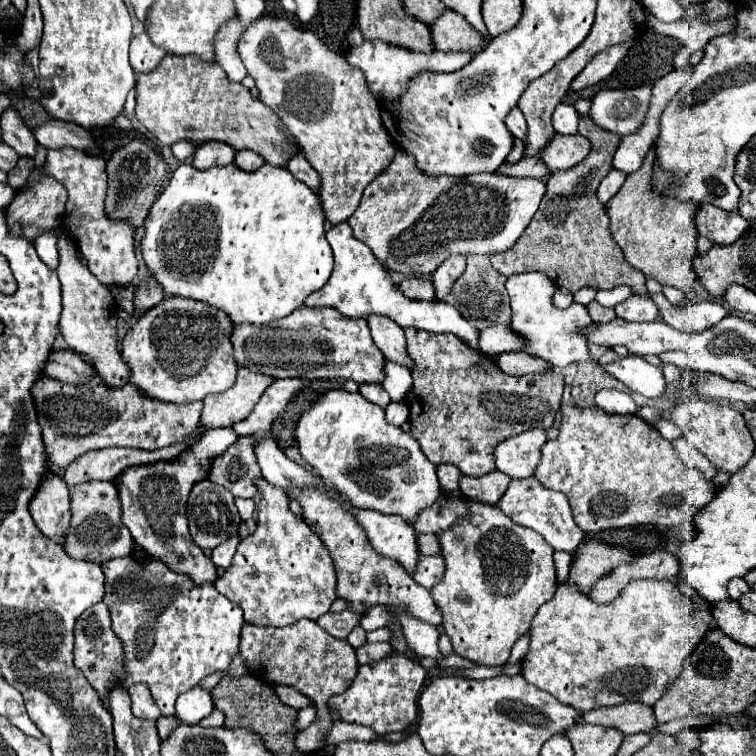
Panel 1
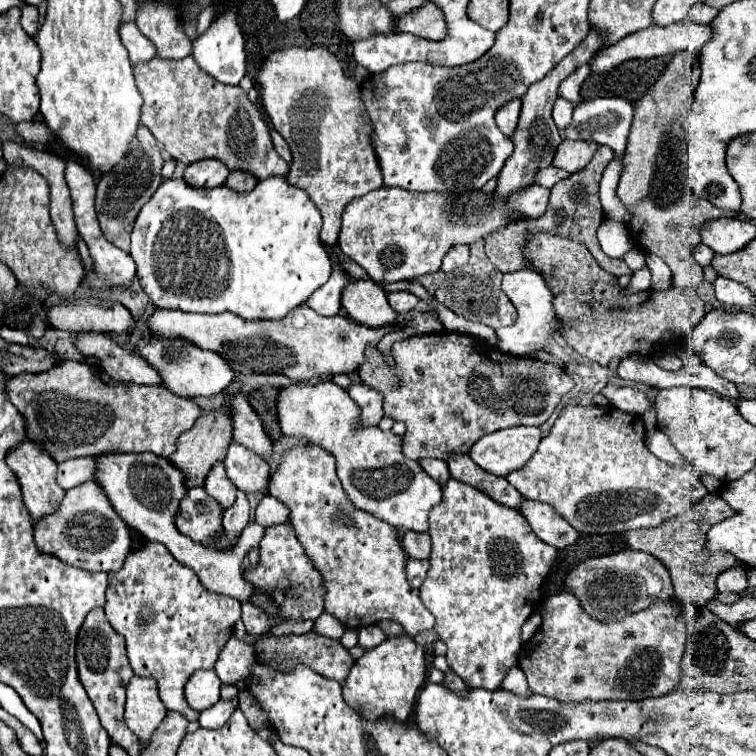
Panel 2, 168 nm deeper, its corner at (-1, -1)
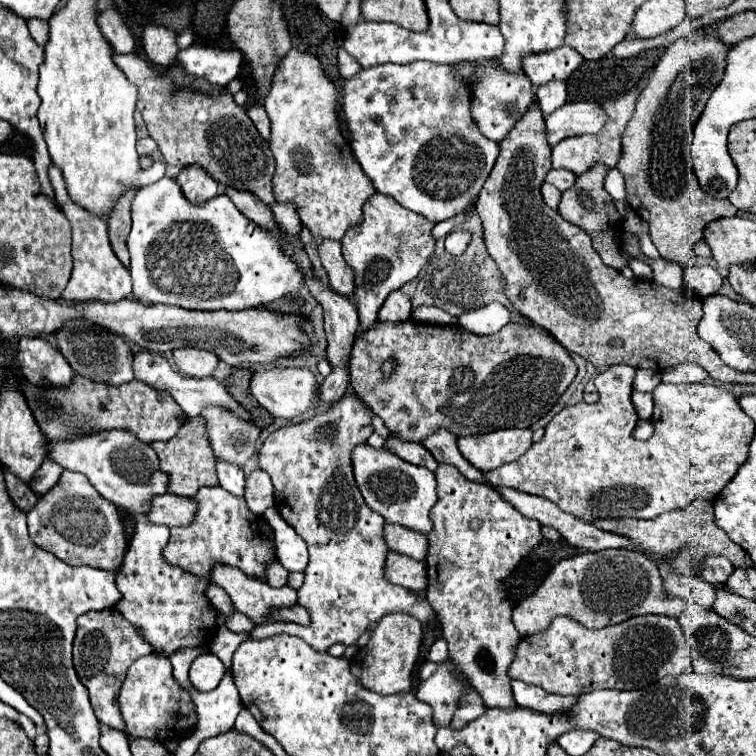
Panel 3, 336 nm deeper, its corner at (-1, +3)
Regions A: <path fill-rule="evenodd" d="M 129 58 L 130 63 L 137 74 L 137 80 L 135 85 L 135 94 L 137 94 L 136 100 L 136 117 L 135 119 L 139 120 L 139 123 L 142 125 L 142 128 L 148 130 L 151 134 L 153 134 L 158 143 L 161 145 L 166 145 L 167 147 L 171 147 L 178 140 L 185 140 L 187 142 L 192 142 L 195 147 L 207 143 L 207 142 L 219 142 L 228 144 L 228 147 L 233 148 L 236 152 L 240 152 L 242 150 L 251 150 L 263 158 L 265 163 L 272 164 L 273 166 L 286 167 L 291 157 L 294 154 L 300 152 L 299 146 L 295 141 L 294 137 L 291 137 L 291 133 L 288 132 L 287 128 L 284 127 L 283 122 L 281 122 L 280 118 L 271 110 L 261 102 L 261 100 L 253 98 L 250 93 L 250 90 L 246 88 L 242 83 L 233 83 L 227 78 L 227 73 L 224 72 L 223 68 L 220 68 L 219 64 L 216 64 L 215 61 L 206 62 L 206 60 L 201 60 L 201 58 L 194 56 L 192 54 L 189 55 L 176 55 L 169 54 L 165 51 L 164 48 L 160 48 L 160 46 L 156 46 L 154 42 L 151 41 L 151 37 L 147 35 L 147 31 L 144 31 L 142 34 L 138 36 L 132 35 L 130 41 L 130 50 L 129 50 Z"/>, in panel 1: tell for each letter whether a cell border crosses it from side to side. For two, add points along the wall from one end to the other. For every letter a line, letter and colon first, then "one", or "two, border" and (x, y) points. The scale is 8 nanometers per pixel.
A: two, border (168, 53), (155, 67), (137, 74)

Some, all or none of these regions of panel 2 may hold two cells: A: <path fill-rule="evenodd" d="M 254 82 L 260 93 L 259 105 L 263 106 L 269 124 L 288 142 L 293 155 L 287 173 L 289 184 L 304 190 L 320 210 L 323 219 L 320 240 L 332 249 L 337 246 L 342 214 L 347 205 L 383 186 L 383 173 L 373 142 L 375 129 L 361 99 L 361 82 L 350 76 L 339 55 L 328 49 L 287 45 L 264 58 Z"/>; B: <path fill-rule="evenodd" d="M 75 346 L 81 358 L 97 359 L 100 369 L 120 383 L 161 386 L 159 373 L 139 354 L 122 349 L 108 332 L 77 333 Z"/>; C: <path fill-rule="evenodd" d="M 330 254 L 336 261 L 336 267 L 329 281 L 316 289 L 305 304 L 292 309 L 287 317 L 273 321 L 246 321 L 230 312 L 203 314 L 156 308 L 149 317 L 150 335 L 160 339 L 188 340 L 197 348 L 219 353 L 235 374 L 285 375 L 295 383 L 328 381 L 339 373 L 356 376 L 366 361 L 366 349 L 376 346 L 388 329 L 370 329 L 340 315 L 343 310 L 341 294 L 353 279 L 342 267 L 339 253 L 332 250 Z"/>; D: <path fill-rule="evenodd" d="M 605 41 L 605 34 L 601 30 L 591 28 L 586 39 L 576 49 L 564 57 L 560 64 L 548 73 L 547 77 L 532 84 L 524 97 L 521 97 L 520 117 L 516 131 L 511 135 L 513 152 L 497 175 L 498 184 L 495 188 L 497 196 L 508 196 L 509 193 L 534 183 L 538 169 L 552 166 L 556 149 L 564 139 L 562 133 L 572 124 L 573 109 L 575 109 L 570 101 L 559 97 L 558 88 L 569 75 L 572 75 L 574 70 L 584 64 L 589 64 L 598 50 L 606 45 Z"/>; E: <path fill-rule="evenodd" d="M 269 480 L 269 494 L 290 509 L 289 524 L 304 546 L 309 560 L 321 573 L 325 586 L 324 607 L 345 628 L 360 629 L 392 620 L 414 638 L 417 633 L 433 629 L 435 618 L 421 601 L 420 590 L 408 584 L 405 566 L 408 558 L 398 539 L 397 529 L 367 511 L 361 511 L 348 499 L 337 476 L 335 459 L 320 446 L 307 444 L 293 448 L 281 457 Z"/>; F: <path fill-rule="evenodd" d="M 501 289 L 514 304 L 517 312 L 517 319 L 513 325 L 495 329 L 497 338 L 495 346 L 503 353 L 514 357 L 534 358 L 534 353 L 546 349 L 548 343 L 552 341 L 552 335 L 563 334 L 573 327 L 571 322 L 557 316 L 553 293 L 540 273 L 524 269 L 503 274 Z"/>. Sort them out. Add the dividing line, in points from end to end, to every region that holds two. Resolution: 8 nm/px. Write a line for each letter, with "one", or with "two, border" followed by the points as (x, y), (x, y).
A: one
B: one
C: two, border (305, 304), (326, 316), (339, 314)
D: two, border (559, 98), (552, 105), (551, 116), (561, 133)
E: one
F: one

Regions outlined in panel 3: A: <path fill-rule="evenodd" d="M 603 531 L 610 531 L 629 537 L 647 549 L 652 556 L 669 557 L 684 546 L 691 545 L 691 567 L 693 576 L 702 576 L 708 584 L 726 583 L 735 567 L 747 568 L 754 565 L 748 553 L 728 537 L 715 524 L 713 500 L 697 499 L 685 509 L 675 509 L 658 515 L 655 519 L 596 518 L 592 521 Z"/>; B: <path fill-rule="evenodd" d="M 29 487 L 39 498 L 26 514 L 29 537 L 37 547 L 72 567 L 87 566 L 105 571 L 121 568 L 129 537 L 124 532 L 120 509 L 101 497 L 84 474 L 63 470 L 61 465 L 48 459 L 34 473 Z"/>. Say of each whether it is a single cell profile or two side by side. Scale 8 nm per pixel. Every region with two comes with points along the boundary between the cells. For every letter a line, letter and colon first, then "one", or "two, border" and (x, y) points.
A: two, border (734, 567), (724, 556), (710, 554), (701, 560), (699, 565), (700, 575)
B: two, border (63, 470), (59, 474), (59, 479), (38, 497)

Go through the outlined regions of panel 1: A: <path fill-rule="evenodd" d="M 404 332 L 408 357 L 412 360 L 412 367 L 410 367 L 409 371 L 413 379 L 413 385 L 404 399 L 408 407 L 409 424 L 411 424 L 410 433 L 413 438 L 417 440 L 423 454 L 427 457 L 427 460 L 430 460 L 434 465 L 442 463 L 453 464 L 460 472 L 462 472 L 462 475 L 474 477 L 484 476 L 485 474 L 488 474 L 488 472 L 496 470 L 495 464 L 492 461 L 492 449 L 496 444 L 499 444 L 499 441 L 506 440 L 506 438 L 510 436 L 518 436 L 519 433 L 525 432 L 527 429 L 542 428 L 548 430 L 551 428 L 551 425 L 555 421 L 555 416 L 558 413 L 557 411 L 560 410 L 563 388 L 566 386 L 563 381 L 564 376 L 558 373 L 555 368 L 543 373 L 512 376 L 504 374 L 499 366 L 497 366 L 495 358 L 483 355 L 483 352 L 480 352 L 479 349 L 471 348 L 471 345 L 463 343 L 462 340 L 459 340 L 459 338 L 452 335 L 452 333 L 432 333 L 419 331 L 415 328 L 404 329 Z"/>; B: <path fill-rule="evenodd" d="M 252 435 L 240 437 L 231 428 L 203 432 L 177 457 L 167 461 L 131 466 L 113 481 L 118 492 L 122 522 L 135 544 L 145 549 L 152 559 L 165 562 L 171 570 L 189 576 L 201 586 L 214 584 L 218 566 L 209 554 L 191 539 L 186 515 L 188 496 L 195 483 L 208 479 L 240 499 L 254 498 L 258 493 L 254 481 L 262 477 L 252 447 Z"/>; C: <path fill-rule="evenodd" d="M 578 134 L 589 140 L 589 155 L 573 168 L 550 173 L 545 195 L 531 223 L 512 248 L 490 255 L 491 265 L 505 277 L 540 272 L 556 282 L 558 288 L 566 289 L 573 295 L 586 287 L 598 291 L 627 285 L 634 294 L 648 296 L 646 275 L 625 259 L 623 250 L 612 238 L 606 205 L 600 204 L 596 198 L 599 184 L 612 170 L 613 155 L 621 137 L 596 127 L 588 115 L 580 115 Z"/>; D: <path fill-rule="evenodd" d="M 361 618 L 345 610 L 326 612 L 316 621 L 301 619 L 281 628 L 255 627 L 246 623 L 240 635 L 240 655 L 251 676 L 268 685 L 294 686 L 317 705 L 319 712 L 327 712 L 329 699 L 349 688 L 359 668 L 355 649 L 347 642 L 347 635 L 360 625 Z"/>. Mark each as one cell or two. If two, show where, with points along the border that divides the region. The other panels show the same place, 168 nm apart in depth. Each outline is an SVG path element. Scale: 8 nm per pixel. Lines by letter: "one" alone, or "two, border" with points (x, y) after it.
A: one
B: two, border (240, 437), (233, 441), (211, 462), (208, 478)
C: one
D: two, border (315, 621), (335, 637), (346, 639)

